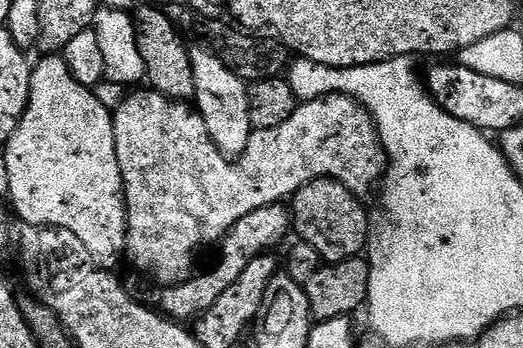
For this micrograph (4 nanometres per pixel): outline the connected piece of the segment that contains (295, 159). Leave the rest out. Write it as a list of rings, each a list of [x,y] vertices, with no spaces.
[[[145,89],[145,91],[135,92],[134,95],[131,95],[131,93],[126,94],[122,102],[118,104],[113,111],[113,128],[115,129],[115,153],[119,157],[119,169],[121,170],[123,185],[125,186],[125,220],[127,221],[127,229],[125,230],[125,249],[123,255],[126,260],[129,258],[129,263],[135,270],[142,271],[145,275],[150,275],[155,282],[161,283],[160,286],[162,288],[173,287],[177,283],[184,283],[186,279],[190,278],[195,271],[195,268],[193,268],[193,262],[196,261],[197,254],[199,254],[204,247],[211,246],[212,243],[213,246],[220,244],[221,238],[224,237],[224,235],[231,229],[231,225],[235,225],[235,221],[239,221],[239,217],[247,217],[247,213],[255,213],[259,209],[266,207],[268,203],[280,203],[288,200],[290,197],[296,195],[300,187],[304,187],[305,184],[309,183],[313,179],[334,179],[335,181],[342,183],[342,185],[347,188],[351,194],[358,197],[366,197],[365,195],[371,194],[372,191],[374,194],[375,188],[382,182],[387,166],[385,150],[381,148],[381,139],[377,135],[377,126],[374,125],[373,118],[369,116],[368,109],[362,103],[356,103],[356,101],[354,101],[354,99],[352,99],[349,95],[324,95],[322,99],[310,99],[298,105],[295,109],[295,113],[291,117],[287,117],[287,121],[283,121],[283,125],[272,127],[271,129],[263,129],[262,131],[254,130],[253,134],[249,136],[249,144],[247,145],[245,154],[240,156],[240,158],[236,161],[230,161],[226,155],[224,155],[224,153],[213,144],[211,137],[207,133],[207,125],[203,121],[200,111],[194,109],[188,102],[169,99],[167,96],[161,95],[157,90]]]

